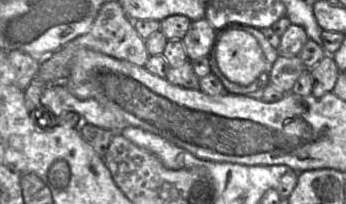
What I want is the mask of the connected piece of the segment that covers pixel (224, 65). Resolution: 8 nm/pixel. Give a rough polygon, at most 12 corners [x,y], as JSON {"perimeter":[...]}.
{"perimeter":[[229,29],[214,43],[221,73],[251,84],[265,56],[251,34]]}

